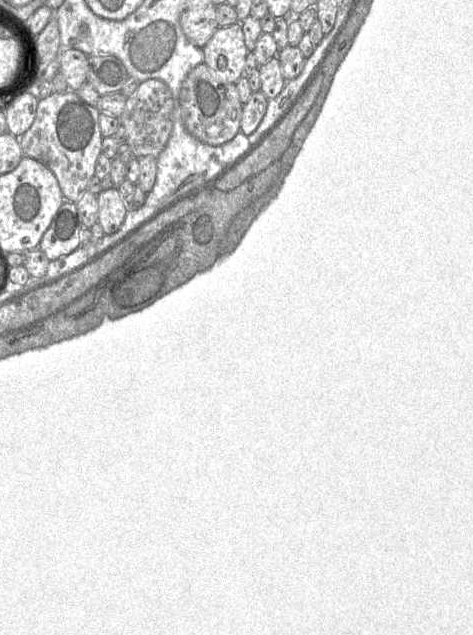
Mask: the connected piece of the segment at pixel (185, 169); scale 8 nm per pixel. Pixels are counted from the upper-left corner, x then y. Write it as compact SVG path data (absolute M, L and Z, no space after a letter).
M177 99L176 107L173 113L173 129L165 148L156 157L157 160L156 182L152 190L147 194L145 203L138 209L129 209L121 227L115 233L112 233L110 235L105 234L104 237L102 237L102 239L99 240L96 244L97 251L91 255L94 255L100 250L103 250L108 246L112 245L117 240L119 240L126 232L137 226L140 222L146 221L147 219L155 215L157 212L162 210L164 207L166 207L168 204L173 202L175 199L177 199L179 196L192 190L196 186L202 184L204 181L212 177L214 174L216 174L221 169L230 164L236 157L238 157L248 147L249 143L250 142L248 136L242 133L241 131L239 131L236 134L236 136L231 140L217 146L208 145L197 140L192 135L190 135L185 129L184 123L181 118L181 113L179 110L178 99Z

